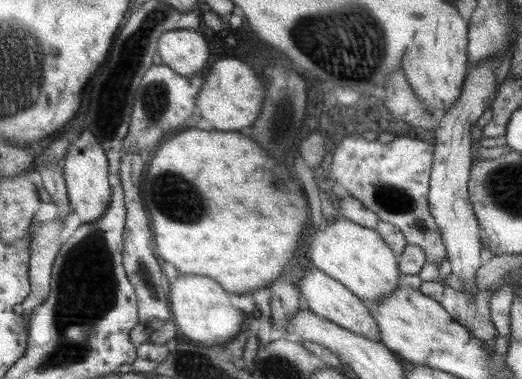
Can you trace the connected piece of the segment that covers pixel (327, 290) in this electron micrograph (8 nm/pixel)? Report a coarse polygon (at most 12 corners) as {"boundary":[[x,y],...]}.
{"boundary":[[311,268],[299,280],[303,306],[379,344],[367,304]]}

